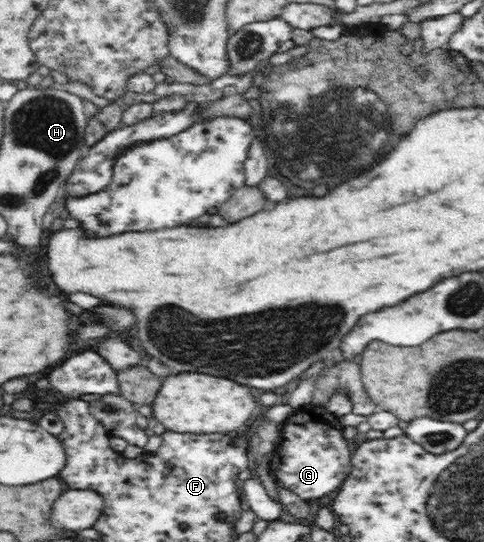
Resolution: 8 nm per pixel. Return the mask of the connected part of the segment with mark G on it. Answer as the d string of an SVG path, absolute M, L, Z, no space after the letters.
M310 403L296 409L296 413L285 419L283 426L281 439L272 450L272 476L305 501L320 499L320 497L324 497L324 495L328 495L328 493L332 493L332 491L341 487L342 482L352 471L352 455L350 455L348 441L343 434L343 426L338 421L338 417L330 413L326 405Z

